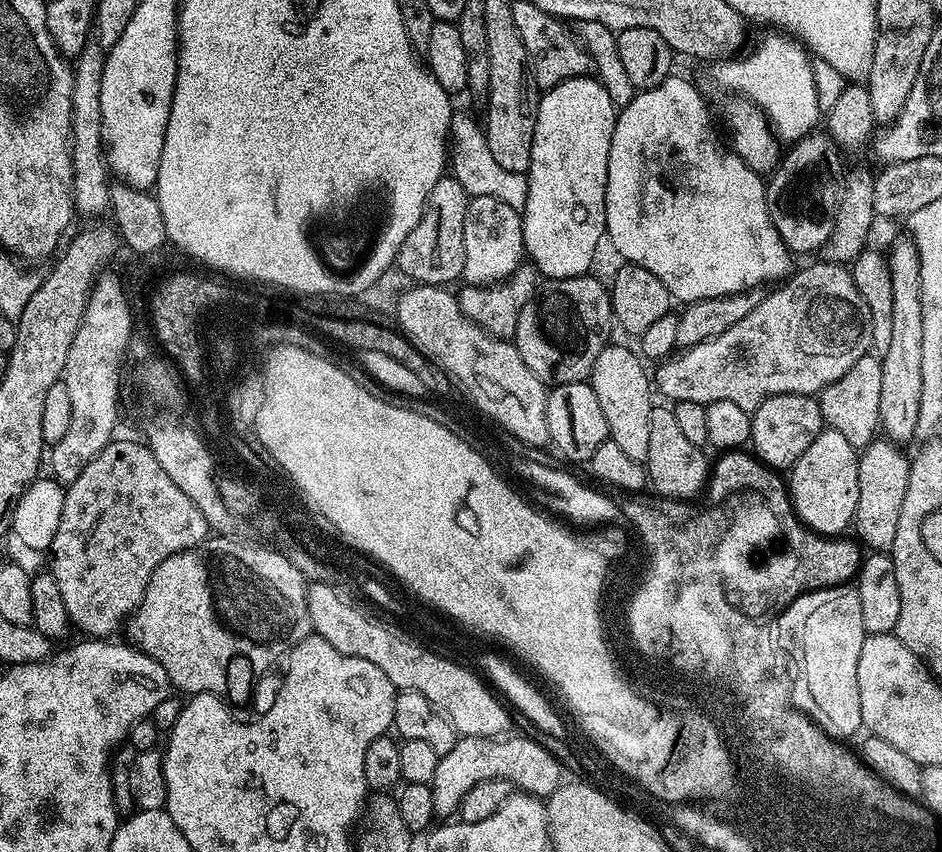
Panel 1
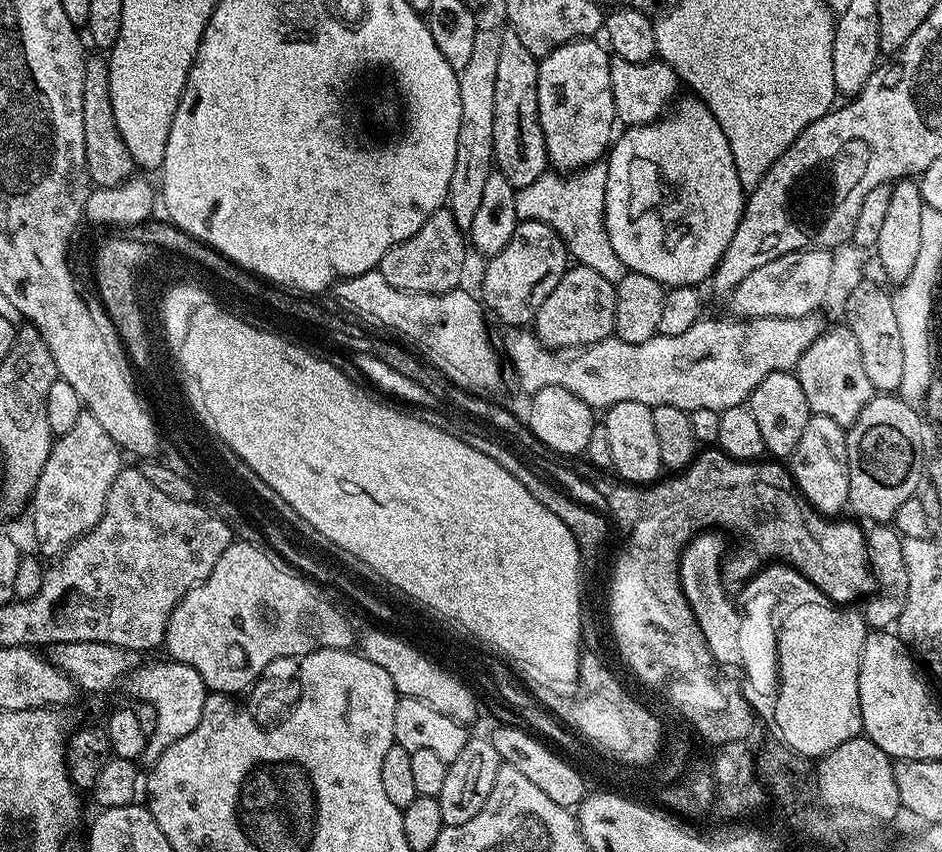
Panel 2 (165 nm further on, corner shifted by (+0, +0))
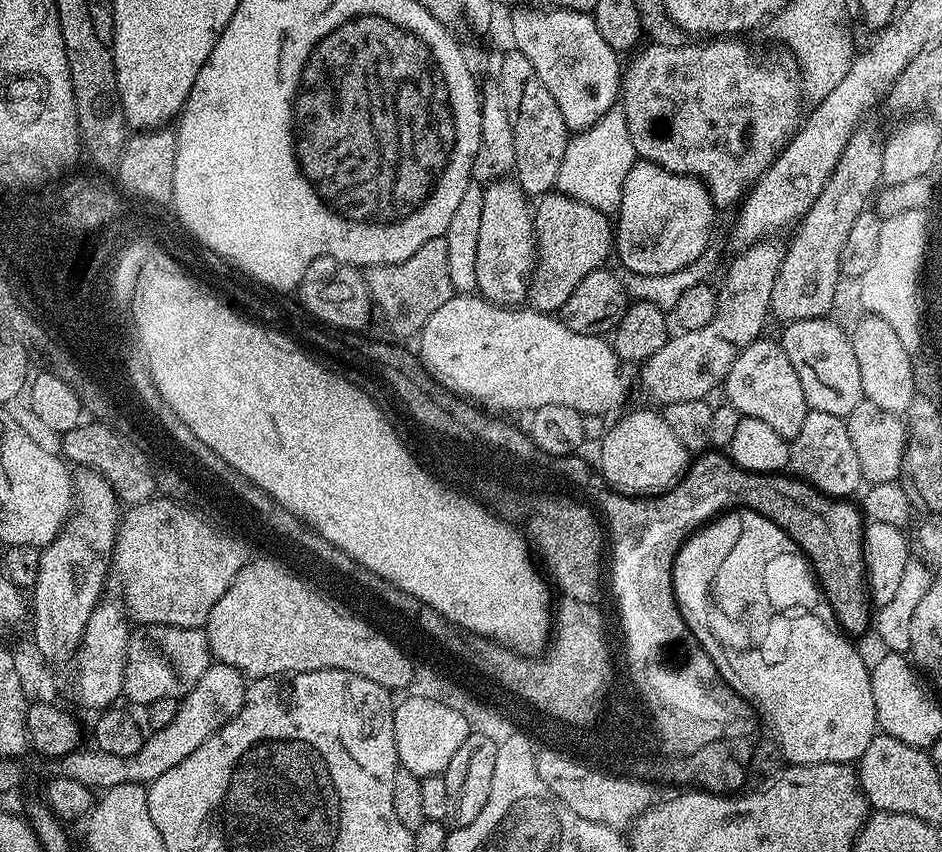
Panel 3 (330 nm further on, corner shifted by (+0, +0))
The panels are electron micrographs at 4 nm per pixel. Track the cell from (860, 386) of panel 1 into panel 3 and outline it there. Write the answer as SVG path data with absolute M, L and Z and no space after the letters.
M822 316L784 324L782 330L784 333L779 333L779 342L794 365L809 409L841 418L848 417L854 406L864 399L862 373L858 370L858 358L854 358L851 335L843 332L832 318Z

